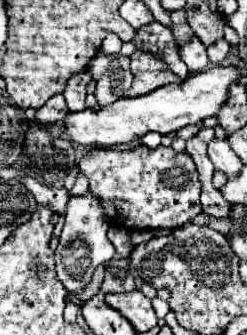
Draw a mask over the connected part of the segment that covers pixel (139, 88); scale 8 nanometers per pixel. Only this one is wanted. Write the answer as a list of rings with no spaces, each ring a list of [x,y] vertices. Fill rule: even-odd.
[[[134,52],[130,56],[130,70],[134,74],[134,82],[132,82],[132,88],[126,92],[128,98],[148,94],[160,86],[180,80],[160,58],[152,54]]]

